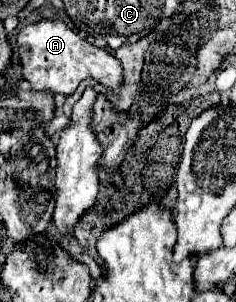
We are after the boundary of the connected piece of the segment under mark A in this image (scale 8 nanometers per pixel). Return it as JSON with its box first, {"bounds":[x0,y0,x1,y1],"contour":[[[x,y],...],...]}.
{"bounds":[16,20,122,96],"contour":[[[40,20],[22,26],[16,38],[16,46],[22,64],[22,76],[30,82],[34,90],[50,90],[52,94],[68,96],[74,94],[84,78],[94,78],[112,90],[118,90],[122,82],[120,62],[106,48],[98,48],[80,38],[62,20]]]}

